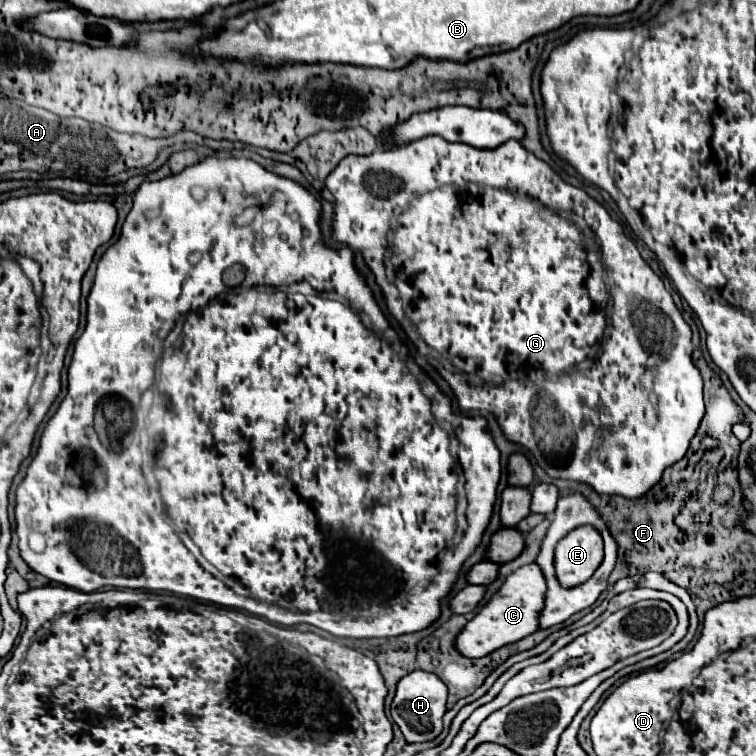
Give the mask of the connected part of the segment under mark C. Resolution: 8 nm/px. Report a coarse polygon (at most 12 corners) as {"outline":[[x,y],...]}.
{"outline":[[507,576],[455,646],[467,658],[535,632],[545,576]]}

